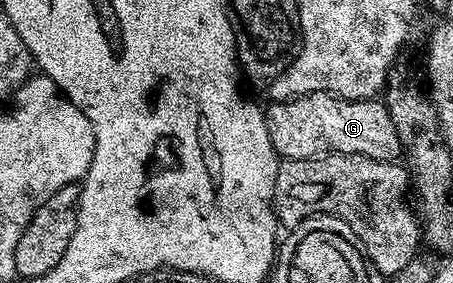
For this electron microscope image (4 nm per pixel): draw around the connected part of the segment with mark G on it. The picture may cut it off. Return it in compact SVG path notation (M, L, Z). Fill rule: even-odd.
M321 93L306 94L287 102L271 102L268 107L265 117L269 136L280 159L317 158L321 154L364 154L373 160L394 162L402 155L403 145L397 136L397 128L393 128L393 120L382 101L336 98L334 94Z

